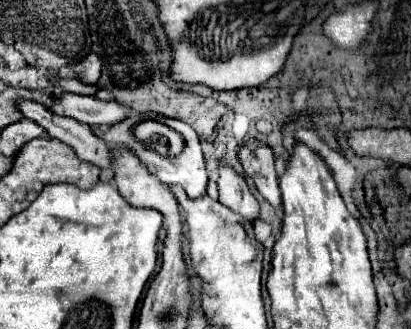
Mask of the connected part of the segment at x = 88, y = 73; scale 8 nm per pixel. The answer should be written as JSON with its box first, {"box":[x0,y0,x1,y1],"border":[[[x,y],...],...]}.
{"box":[74,53,102,85],"border":[[[90,53],[84,61],[74,65],[74,69],[76,69],[80,81],[96,85],[96,81],[100,79],[100,71],[102,71],[102,59],[96,53]]]}

